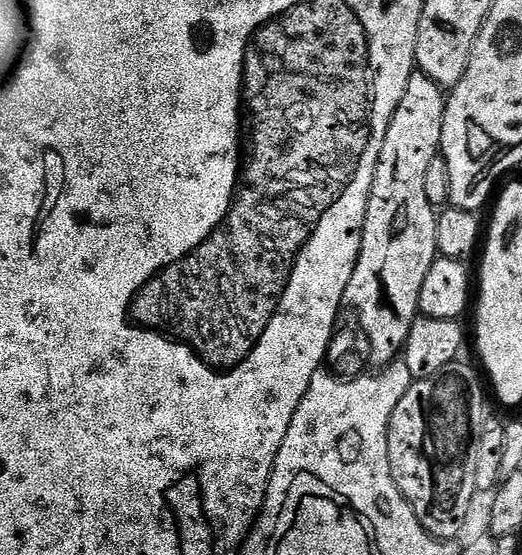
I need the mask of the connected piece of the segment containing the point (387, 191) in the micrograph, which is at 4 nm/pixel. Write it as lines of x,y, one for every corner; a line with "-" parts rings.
421,73
411,74
410,78
405,80
405,83
404,83
404,86
402,89
402,95
399,97
398,104
396,105
394,111
391,111
388,118
385,120
385,123
387,122
386,123
386,132
383,133
382,144
380,144
378,147
378,164
376,164
374,167
374,176
372,176
370,179
370,196
368,196
366,199
366,216
364,216
363,219
360,220
360,226
362,228
362,244
360,245
360,253
358,254
358,260
356,261
356,265
354,266
354,272
352,273
352,277
350,278
350,280
348,281
348,285
346,286
346,298
345,298
345,302
348,304
348,307
349,307
349,303
350,303
351,309
354,310
356,314
358,314
358,323
360,326
362,326
362,331
363,331
363,332
361,331
361,334
364,336
364,339
365,339
364,334
366,334
366,339
368,342
370,342
370,347
371,347
370,355
372,358
375,359
376,362
378,362
378,365
385,365
388,363
395,362
397,355
394,355
394,354
396,354
397,351
399,354
399,352
401,352
403,350
403,348
405,348
406,338
408,337
408,333
410,332
410,324
414,322
416,316
419,314
418,294
420,293
420,285
424,285
424,277
428,273
428,269
430,268
430,266
432,266
432,264
434,264
435,258
438,255
438,246
436,245
436,211
433,211
433,209
430,208
430,199
428,196
426,196
426,174
429,173
430,166
433,165
434,159
435,159
435,163
436,163
436,160
439,158
439,155
440,155
440,153
439,153
439,149
440,149
439,137
440,137
440,133
442,132
442,109
443,109
443,106
444,106
443,88
439,87
438,84
431,81
431,79
427,78
427,76
424,74
421,74

